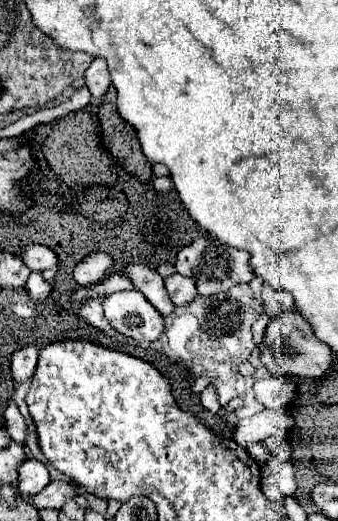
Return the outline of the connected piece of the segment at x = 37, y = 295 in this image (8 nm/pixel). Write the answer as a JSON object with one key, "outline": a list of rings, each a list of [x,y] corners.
{"outline":[[[31,273],[27,283],[25,283],[25,291],[27,291],[27,295],[33,303],[39,303],[39,301],[45,301],[51,295],[53,285],[47,283],[41,273]]]}

